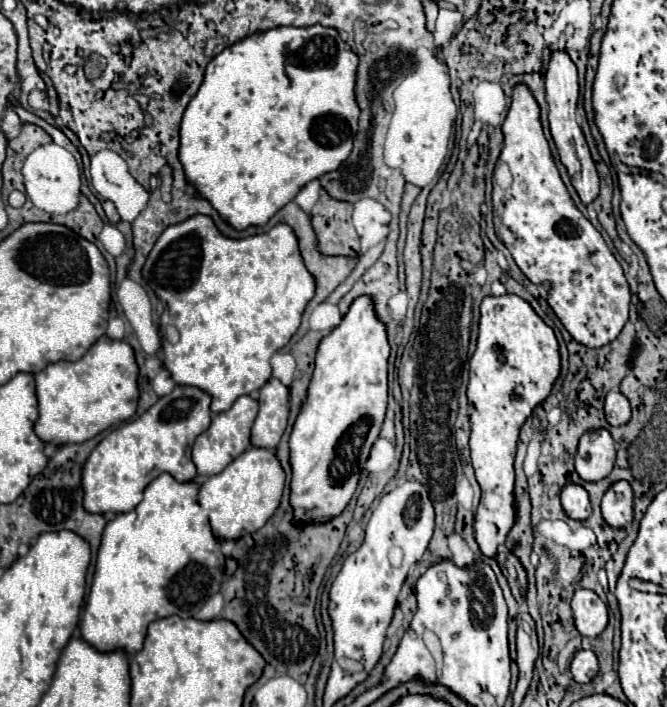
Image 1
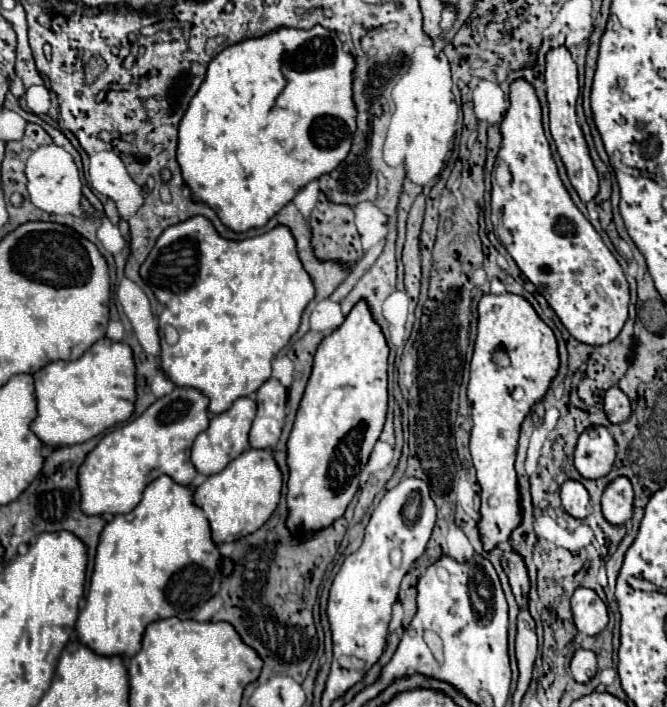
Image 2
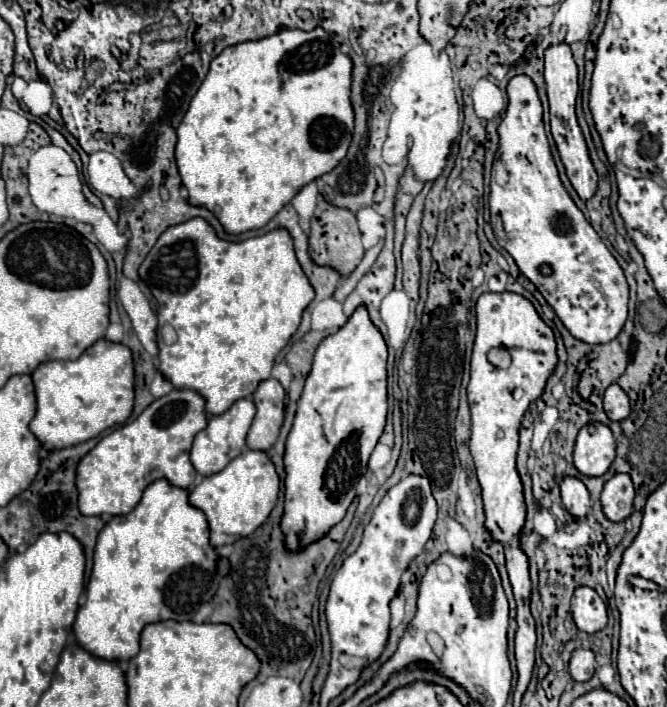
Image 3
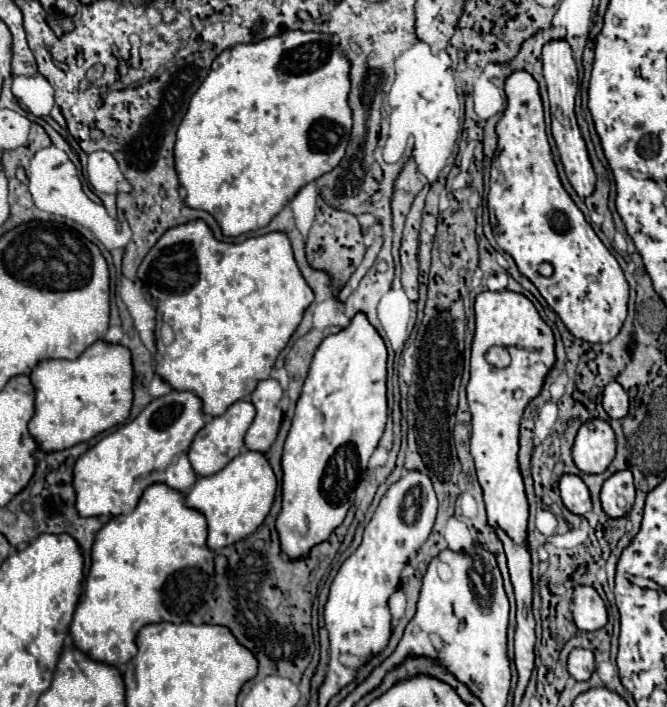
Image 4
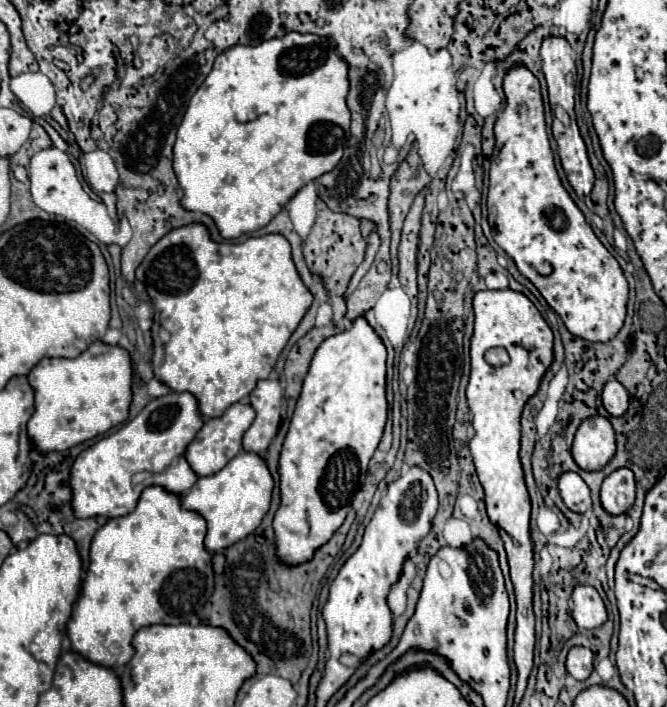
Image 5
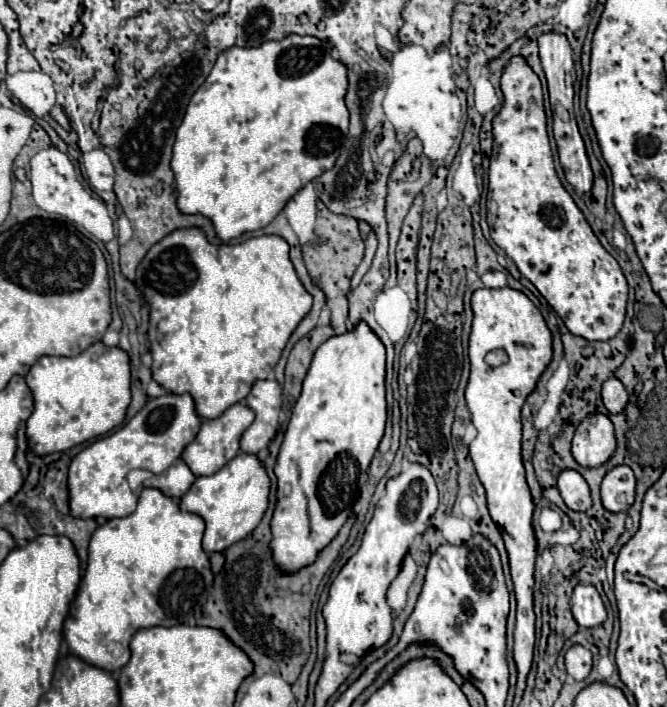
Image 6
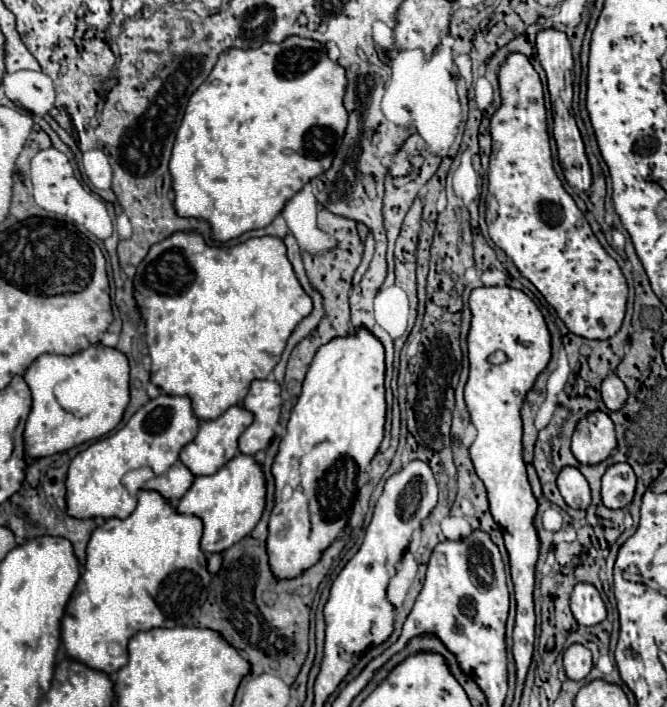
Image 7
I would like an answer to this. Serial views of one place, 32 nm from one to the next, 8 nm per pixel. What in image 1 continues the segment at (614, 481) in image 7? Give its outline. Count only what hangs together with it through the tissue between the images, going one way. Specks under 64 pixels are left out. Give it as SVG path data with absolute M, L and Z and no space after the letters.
M620 480L602 498L602 516L612 528L626 528L632 522L632 488Z

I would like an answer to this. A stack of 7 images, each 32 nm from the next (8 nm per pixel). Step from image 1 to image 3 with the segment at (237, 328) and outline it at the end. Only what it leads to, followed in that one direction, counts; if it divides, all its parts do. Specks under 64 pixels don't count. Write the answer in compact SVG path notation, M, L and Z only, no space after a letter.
M192 218L192 220L184 222L184 224L176 224L176 226L168 228L160 236L160 240L154 244L152 252L148 252L146 260L142 262L142 266L140 266L140 278L142 278L142 282L148 284L148 288L154 294L154 298L162 306L160 314L157 314L158 326L156 333L159 346L158 360L160 360L158 370L164 374L164 378L168 378L174 384L174 388L190 388L190 390L196 390L198 394L202 394L206 398L206 412L214 414L214 416L226 412L236 400L252 396L256 392L258 384L270 378L270 370L272 370L274 358L288 344L288 340L292 338L292 334L298 330L302 312L304 312L304 308L314 298L314 288L308 282L304 270L300 268L300 262L296 260L292 236L288 236L286 228L276 228L276 230L270 230L268 234L254 236L254 238L248 238L248 240L242 240L242 242L226 242L226 240L222 240L222 238L216 236L214 228L204 218Z

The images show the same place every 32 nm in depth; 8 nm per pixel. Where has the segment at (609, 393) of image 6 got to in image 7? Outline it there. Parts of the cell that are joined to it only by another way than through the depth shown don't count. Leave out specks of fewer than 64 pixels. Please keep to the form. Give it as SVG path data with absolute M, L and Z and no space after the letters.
M616 374L608 376L602 382L602 400L604 400L606 408L612 410L612 412L618 412L626 404L628 392L626 392L626 386L622 384L622 380Z

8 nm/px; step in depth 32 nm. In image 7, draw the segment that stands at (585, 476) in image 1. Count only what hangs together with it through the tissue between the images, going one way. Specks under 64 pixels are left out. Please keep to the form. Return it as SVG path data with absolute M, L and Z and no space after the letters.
M596 410L578 422L572 436L572 454L580 464L596 466L616 448L614 424L608 414Z

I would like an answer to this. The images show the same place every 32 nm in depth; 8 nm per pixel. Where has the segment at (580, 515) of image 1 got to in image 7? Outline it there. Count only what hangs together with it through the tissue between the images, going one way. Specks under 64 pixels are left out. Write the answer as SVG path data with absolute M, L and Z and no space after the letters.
M562 468L558 474L558 490L570 508L586 510L590 506L590 486L578 468Z

